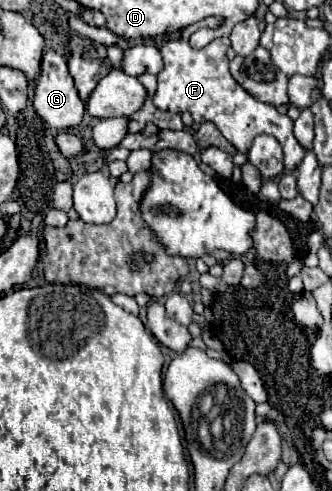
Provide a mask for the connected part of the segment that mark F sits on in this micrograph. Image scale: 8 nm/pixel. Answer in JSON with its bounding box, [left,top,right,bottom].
[153,38,305,170]

